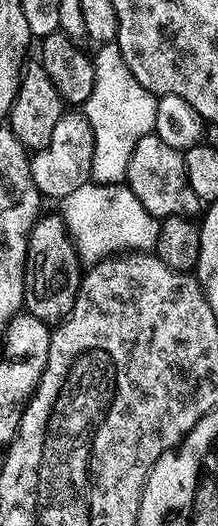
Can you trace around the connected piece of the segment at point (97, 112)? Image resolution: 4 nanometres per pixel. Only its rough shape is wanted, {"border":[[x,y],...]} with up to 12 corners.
{"border":[[112,43],[95,48],[91,182],[123,184],[156,101]]}

